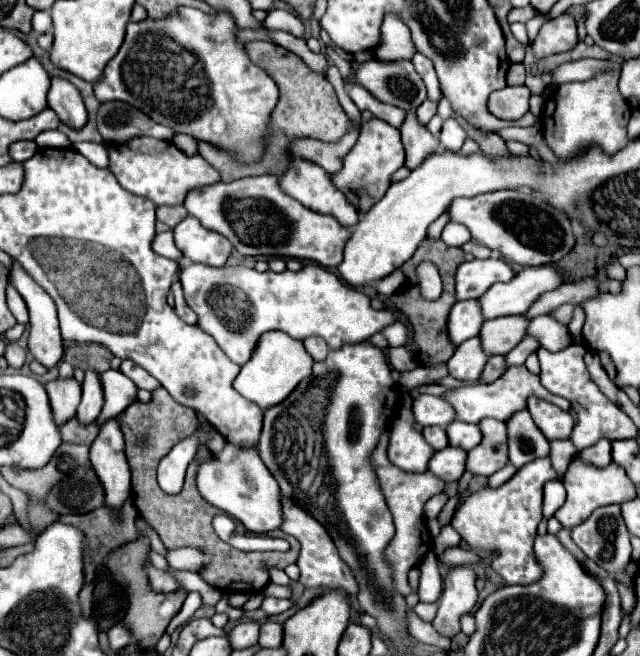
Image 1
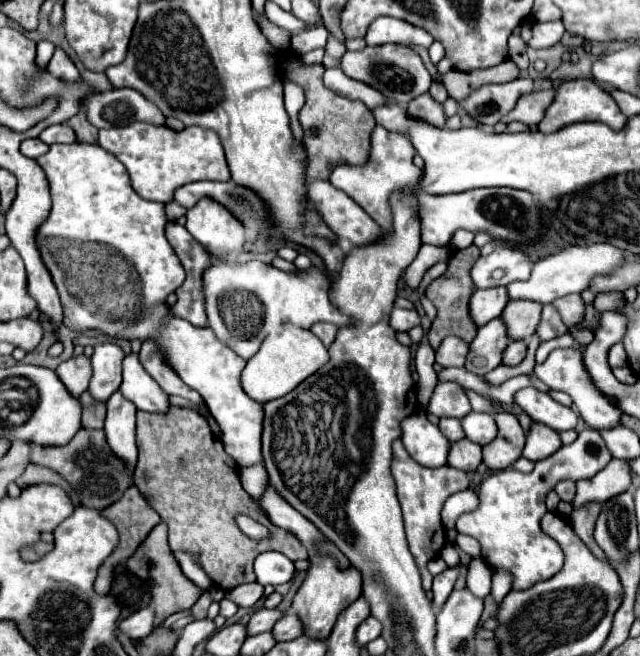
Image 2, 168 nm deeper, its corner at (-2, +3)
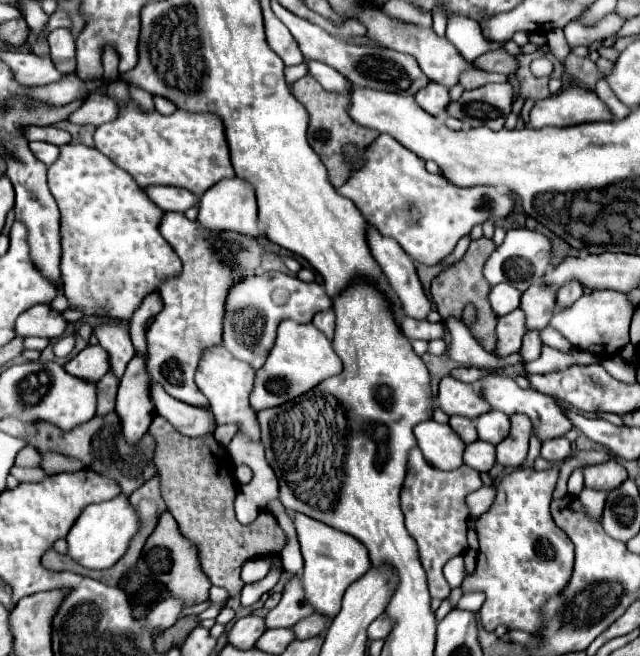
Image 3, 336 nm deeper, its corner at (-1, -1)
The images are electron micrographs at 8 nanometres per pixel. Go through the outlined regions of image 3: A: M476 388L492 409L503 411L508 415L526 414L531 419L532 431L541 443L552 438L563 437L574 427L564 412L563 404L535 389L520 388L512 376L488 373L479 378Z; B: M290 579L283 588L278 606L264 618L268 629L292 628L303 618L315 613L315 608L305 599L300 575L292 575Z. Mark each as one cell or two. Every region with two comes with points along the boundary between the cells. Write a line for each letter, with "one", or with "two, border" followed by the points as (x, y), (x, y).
A: one
B: one

